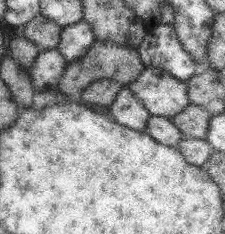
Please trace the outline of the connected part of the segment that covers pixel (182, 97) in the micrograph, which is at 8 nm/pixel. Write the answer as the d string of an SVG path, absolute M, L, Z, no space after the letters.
M144 67L127 88L153 116L170 118L189 103L187 86L183 81L160 68Z

